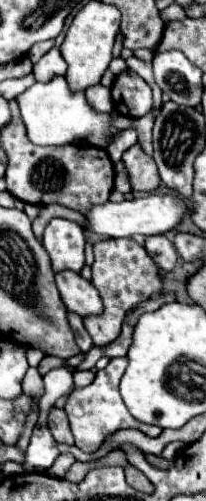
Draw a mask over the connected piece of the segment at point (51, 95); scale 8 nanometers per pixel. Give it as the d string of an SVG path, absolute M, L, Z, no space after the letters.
M52 77L48 83L34 83L24 93L16 97L28 139L34 145L70 145L74 141L84 141L92 147L106 149L122 131L110 131L114 127L114 111L96 111L88 101L84 91L70 91L66 77Z

